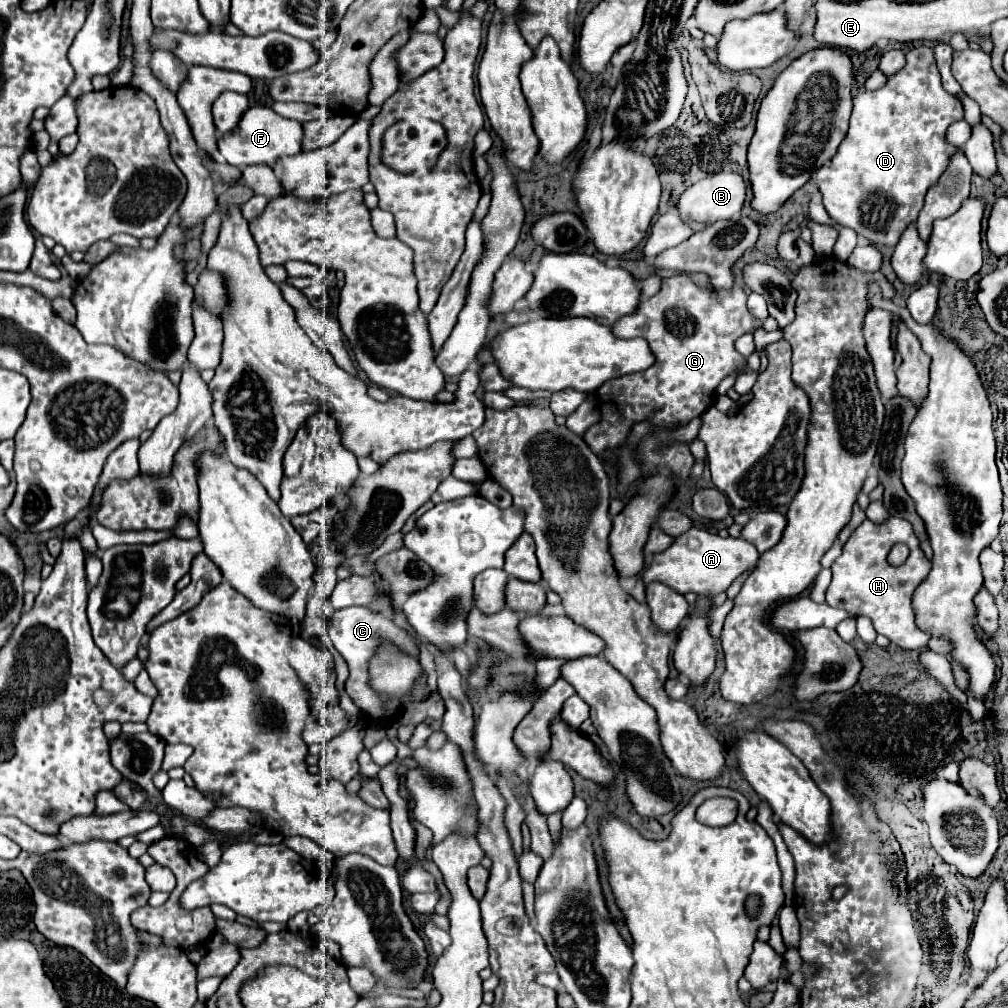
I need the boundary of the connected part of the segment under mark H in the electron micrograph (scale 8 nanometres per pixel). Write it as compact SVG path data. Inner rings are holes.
M889 517L883 523L873 523L865 519L849 537L843 547L841 557L833 563L833 579L827 587L827 603L831 607L845 609L851 617L869 617L879 635L889 637L895 645L903 649L927 647L931 635L917 627L913 609L913 591L929 575L931 561L923 555L919 539L913 533L909 521L901 517ZM895 543L905 543L909 547L909 557L901 567L887 563L887 555Z

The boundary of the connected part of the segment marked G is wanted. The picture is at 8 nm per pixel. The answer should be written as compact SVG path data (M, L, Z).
M677 275L663 279L661 291L641 301L633 317L617 321L613 333L623 339L643 337L655 355L655 363L651 369L607 381L595 393L603 419L611 419L611 423L597 423L583 435L593 453L601 457L601 451L623 445L631 425L645 421L647 413L655 409L661 409L683 425L703 415L715 403L717 385L747 365L747 359L735 349L735 341L751 333L761 321L747 311L745 301L747 295L739 285L731 291L701 289L687 275Z

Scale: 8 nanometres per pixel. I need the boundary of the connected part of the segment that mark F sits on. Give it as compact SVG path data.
M249 107L245 117L241 117L241 125L233 133L227 133L219 139L219 153L221 157L235 167L247 167L257 163L267 163L275 167L279 157L293 155L301 151L303 127L299 121L281 117L271 107Z

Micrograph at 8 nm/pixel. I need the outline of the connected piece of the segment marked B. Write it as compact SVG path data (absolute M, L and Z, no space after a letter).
M715 173L691 185L679 199L679 213L691 225L711 225L717 219L733 219L741 213L747 195L747 183L741 173Z

